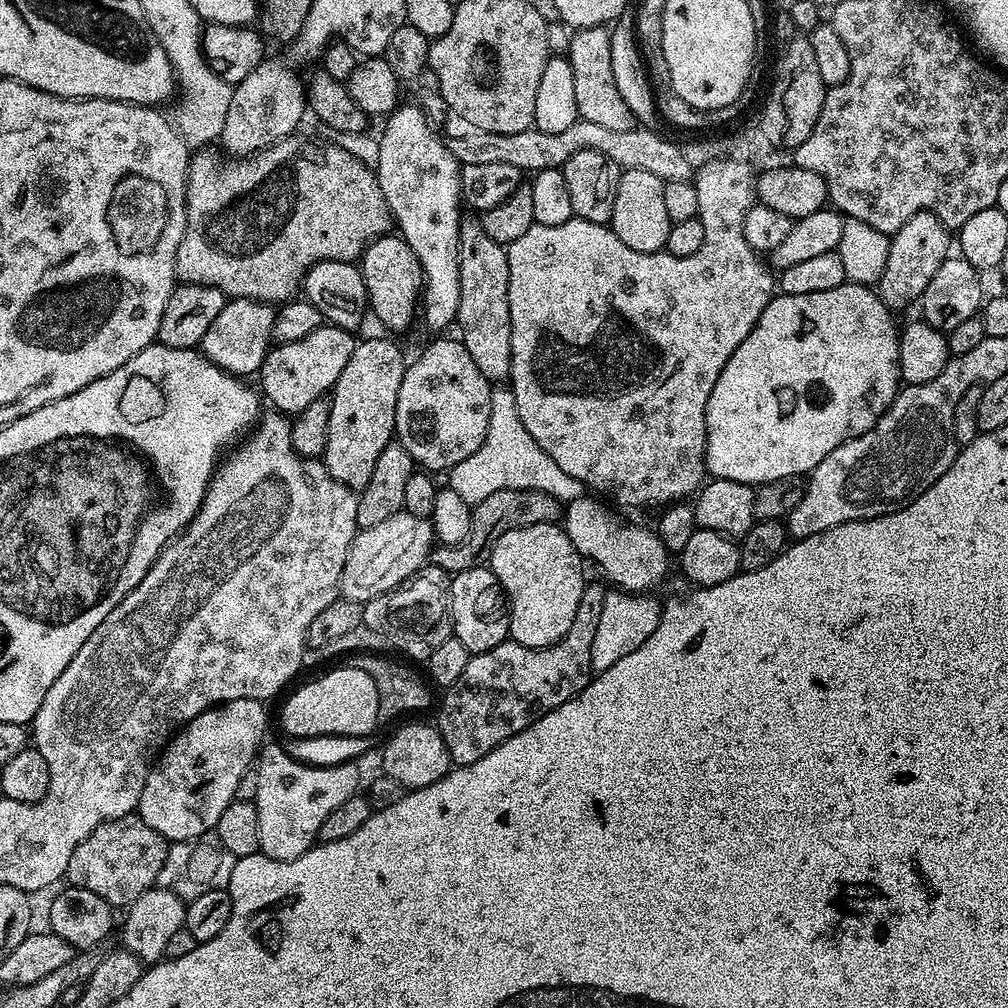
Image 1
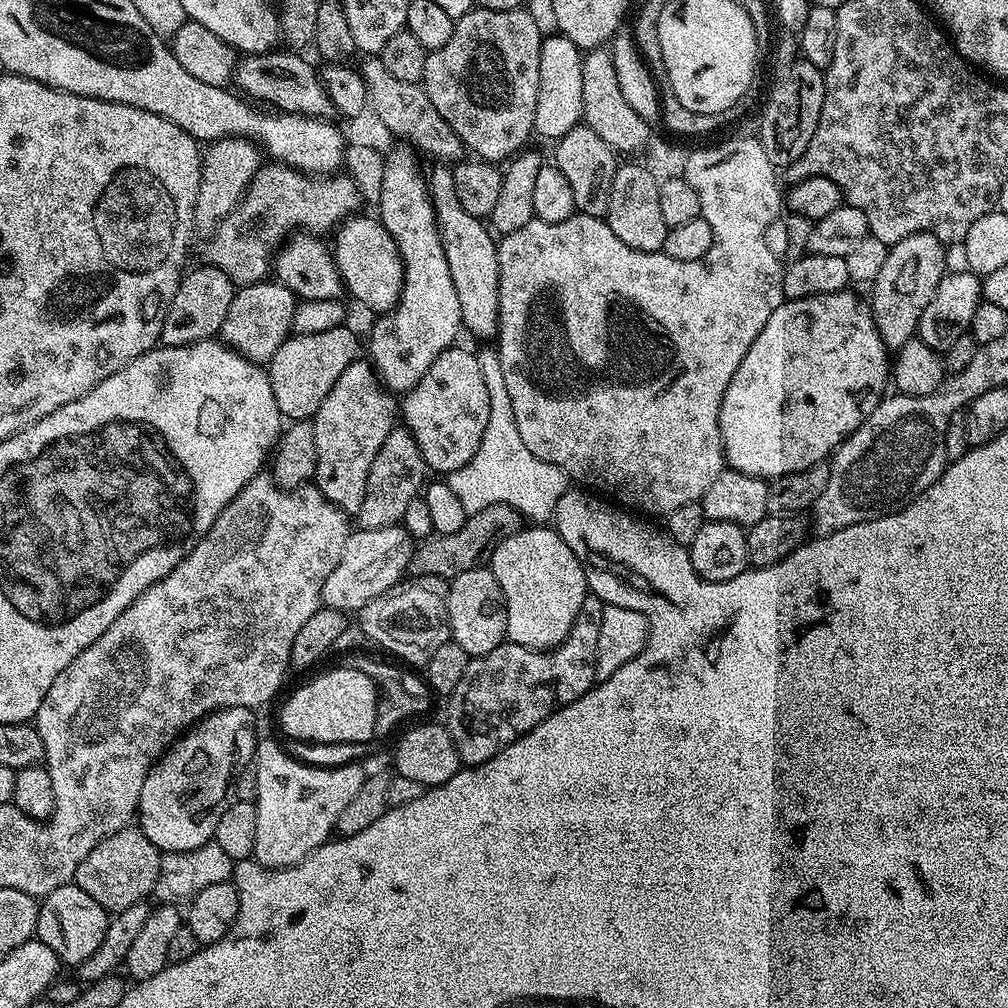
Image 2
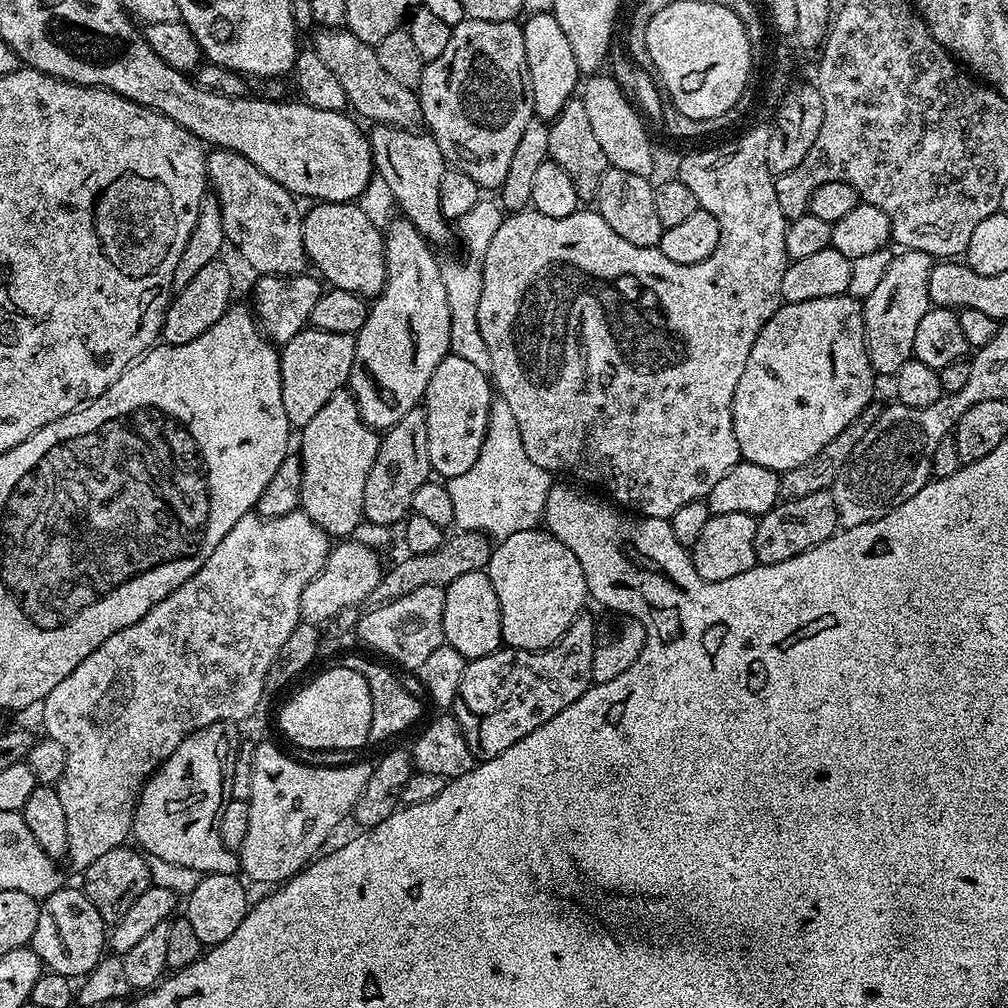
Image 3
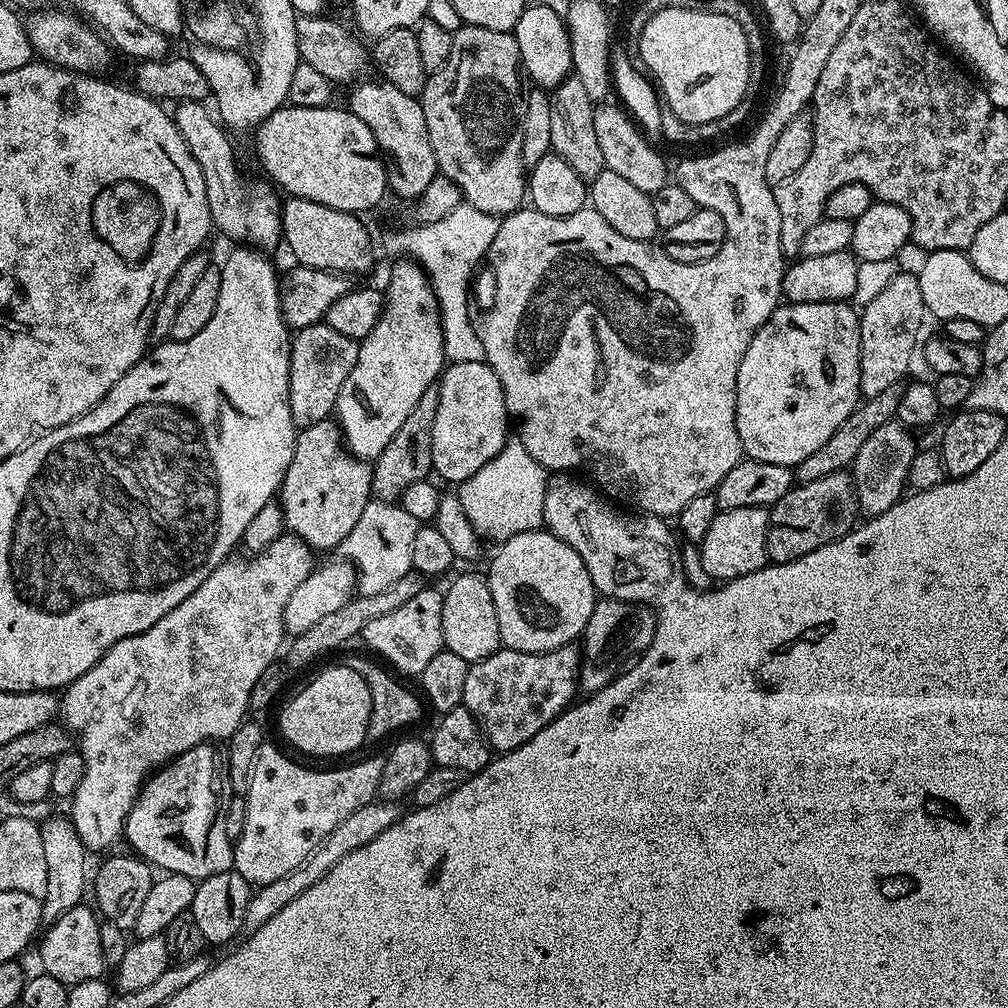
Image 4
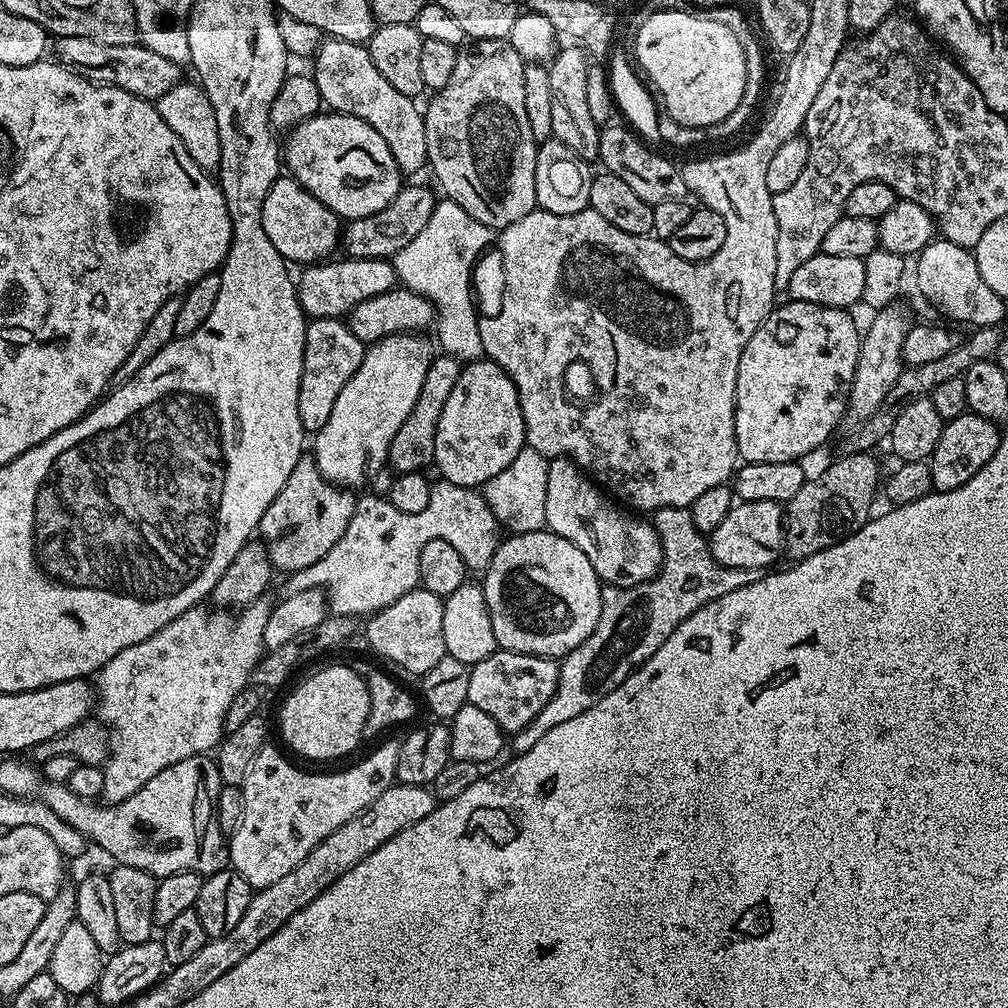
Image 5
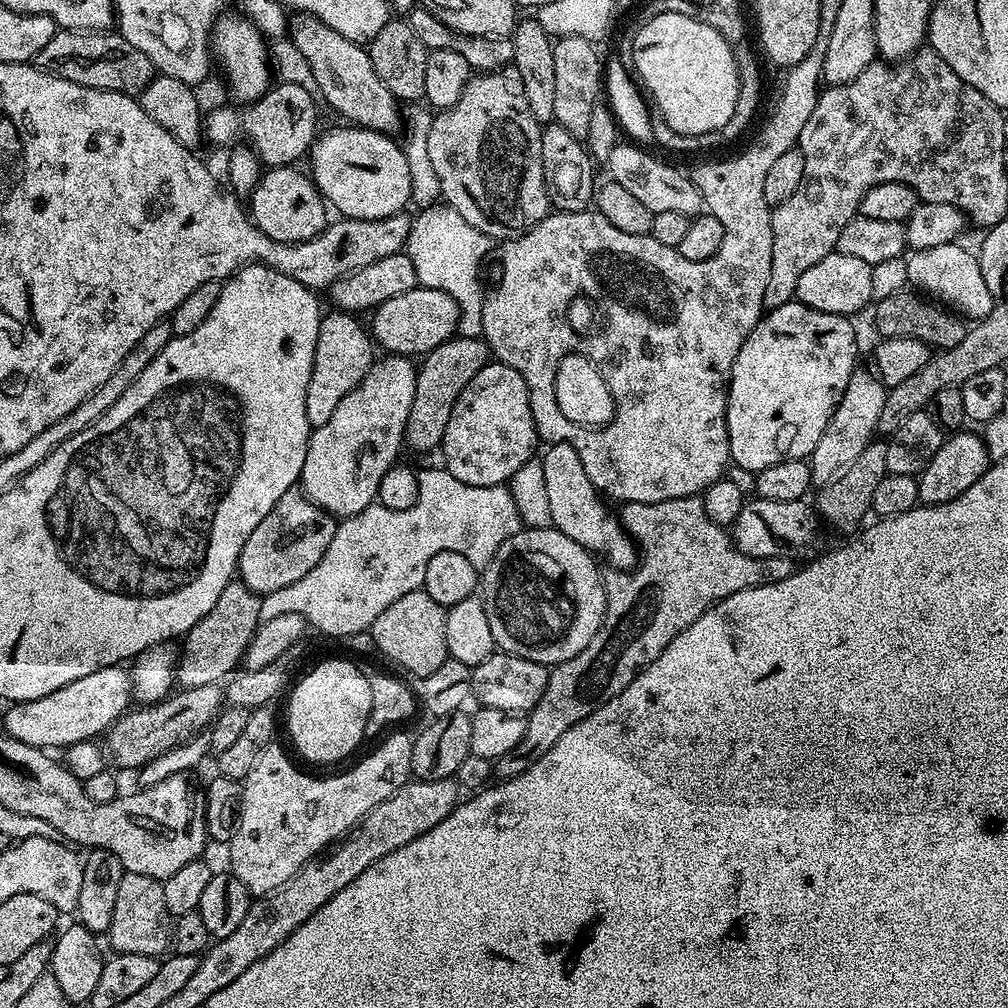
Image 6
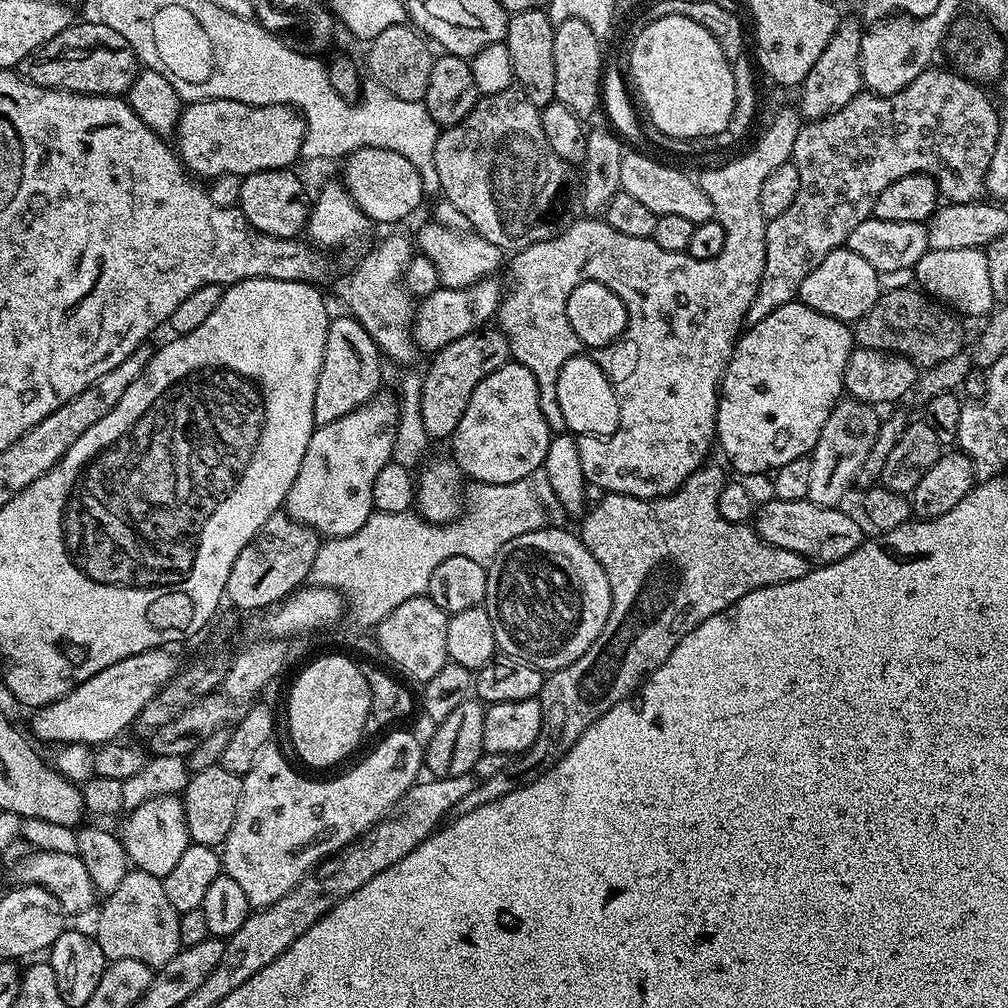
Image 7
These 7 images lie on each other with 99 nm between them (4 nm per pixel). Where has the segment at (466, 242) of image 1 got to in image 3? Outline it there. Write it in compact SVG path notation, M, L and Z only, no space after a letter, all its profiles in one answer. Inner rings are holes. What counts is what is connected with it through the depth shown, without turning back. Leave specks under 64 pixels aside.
M378 124L371 130L370 143L375 171L379 179L380 176L384 179L389 194L404 210L403 215L412 221L412 225L433 246L446 243L451 236L453 239L453 225L440 212L440 191L446 161L442 150L438 150L436 139L427 131L394 128L391 124Z

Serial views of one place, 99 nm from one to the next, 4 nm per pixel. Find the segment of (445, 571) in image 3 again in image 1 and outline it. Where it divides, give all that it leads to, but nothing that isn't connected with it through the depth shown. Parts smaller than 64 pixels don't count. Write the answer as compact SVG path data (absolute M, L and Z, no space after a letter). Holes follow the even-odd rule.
M497 490L472 509L472 525L470 534L460 544L433 547L430 553L431 563L436 564L449 574L462 570L479 568L492 555L494 542L515 528L525 528L535 524L551 524L559 521L562 516L561 501L555 500L550 494L538 490Z

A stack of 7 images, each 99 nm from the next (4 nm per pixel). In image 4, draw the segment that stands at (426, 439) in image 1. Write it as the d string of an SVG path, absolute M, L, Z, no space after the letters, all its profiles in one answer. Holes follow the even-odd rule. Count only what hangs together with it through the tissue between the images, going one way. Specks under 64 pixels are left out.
M456 360L449 363L440 373L438 381L438 415L434 418L434 434L432 435L432 472L440 475L444 480L449 480L452 486L459 486L466 478L478 474L478 470L482 470L482 466L486 466L486 462L490 462L490 458L494 458L498 454L498 450L502 450L502 446L509 438L510 417L506 398L502 394L502 382L498 382L498 374L494 374L492 367L484 360Z

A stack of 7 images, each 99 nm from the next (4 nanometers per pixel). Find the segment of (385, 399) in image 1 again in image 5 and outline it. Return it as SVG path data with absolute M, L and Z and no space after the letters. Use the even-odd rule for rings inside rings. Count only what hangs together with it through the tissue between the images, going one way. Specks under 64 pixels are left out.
M301 455L294 470L290 470L290 478L286 478L286 486L278 490L278 498L270 502L260 519L258 536L268 549L269 565L284 572L314 567L319 560L327 558L328 551L347 534L351 524L353 527L357 512L357 497L323 476L311 455Z

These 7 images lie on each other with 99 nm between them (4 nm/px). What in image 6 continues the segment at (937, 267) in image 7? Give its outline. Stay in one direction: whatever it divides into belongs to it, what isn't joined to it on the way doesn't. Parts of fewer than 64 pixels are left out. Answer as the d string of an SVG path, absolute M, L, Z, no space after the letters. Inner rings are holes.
M959 243L946 246L917 249L907 257L907 281L913 287L922 288L929 297L952 309L961 317L980 321L988 316L996 305L996 298L986 289L979 257L961 247Z

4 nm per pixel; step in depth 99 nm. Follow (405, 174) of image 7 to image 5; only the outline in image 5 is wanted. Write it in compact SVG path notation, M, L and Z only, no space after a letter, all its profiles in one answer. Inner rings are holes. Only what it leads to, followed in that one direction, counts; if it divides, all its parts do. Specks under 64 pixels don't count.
M328 110L291 129L286 139L282 160L292 179L310 190L341 221L378 214L400 193L402 173L394 162L394 154L390 154L390 146L362 118Z

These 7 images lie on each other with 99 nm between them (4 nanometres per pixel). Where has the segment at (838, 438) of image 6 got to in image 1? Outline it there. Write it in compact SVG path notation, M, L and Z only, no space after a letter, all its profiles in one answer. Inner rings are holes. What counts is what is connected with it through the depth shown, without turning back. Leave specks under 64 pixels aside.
M919 212L902 226L902 230L891 233L888 241L888 257L886 270L878 285L878 295L887 308L899 310L907 304L914 305L921 299L927 283L937 273L945 259L950 256L948 247L953 247L954 240L950 237L950 229L932 212Z

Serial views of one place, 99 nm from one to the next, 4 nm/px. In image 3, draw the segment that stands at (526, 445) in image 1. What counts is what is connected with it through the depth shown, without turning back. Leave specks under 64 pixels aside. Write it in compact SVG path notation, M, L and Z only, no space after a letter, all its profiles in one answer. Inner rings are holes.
M482 198L474 210L462 214L460 220L455 221L454 228L458 233L458 240L464 243L468 251L469 260L459 264L452 260L443 265L444 281L446 282L446 298L450 302L450 352L458 358L466 358L466 362L474 362L478 370L491 373L490 350L486 350L486 341L482 339L482 330L478 330L478 298L482 290L482 270L480 265L486 254L486 246L490 246L498 226L502 226L506 213L495 199ZM496 398L490 406L486 438L482 450L478 450L474 466L470 466L466 474L447 477L446 483L454 505L455 527L462 532L482 532L501 541L510 534L541 527L554 476L542 466L530 462L510 406Z

